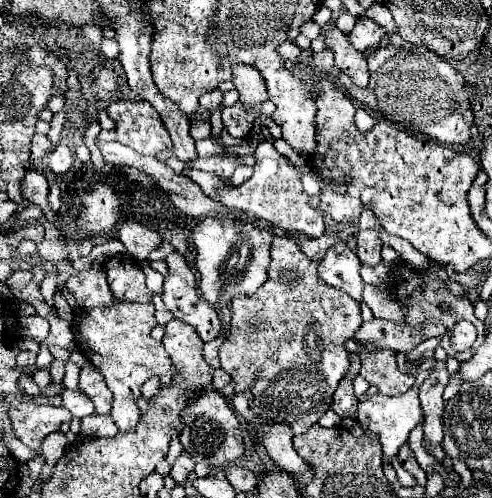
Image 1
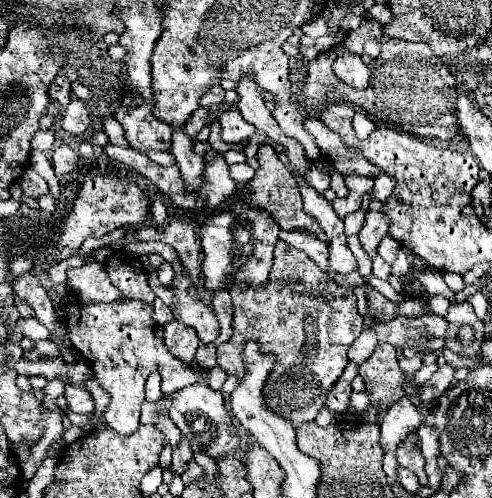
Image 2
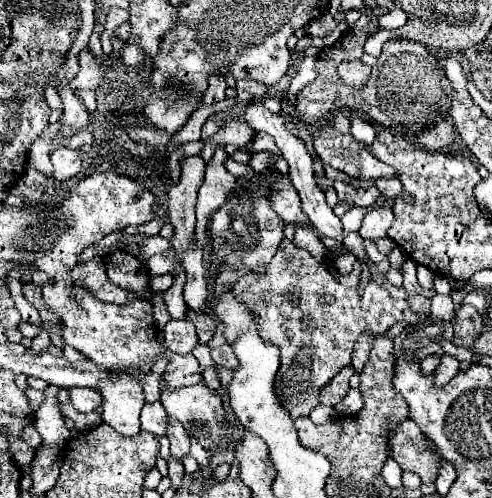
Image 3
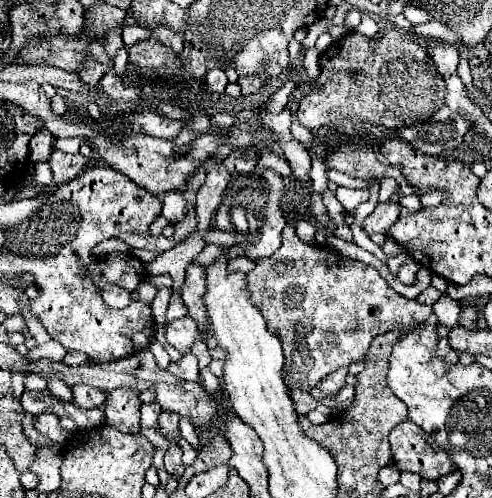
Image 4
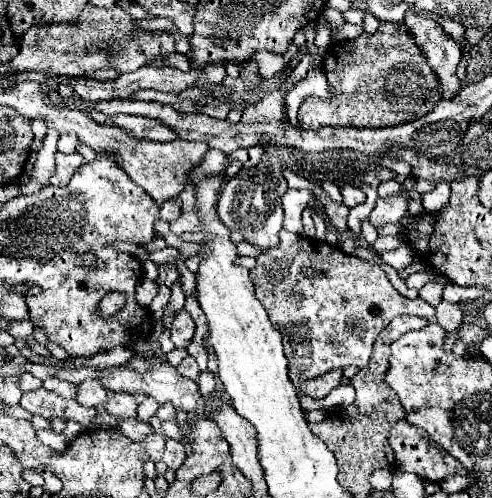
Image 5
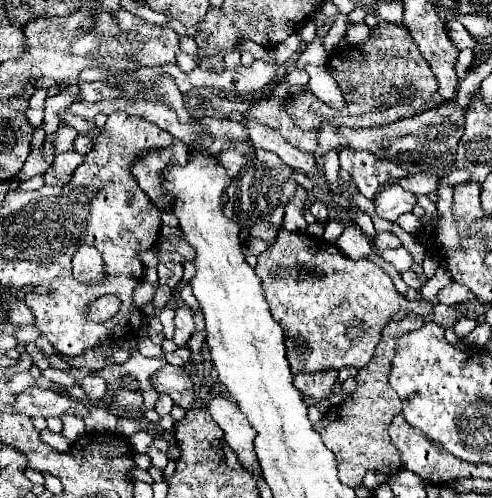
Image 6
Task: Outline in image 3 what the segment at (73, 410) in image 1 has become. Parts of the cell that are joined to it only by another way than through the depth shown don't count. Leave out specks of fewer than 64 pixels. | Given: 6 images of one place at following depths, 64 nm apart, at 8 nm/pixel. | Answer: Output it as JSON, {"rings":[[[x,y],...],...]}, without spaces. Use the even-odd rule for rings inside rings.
{"rings":[[[68,388],[70,404],[78,412],[94,412],[102,404],[102,394],[94,388]]]}

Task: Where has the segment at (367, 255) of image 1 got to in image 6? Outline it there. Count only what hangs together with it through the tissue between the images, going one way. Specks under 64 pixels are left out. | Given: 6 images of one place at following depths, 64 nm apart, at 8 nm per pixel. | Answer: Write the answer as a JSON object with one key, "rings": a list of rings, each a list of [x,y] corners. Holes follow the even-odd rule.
{"rings":[[[392,184],[390,190],[380,192],[374,200],[374,210],[382,220],[396,220],[400,214],[406,214],[416,204],[414,194],[406,192],[400,184]]]}

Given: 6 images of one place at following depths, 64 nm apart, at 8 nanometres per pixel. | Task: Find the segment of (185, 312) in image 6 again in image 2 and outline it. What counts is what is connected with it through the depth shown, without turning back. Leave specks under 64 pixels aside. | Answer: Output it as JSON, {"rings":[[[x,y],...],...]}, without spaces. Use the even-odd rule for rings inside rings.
{"rings":[[[178,320],[168,322],[164,326],[164,344],[174,358],[178,358],[190,366],[196,366],[200,370],[200,364],[196,360],[196,348],[198,348],[200,340],[192,326],[186,326]]]}

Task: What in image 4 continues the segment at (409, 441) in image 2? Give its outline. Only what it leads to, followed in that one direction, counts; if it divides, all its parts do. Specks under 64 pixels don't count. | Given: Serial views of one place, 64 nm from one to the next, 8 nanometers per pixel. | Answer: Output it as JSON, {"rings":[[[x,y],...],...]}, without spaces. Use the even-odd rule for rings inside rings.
{"rings":[[[410,420],[392,428],[390,446],[392,460],[400,472],[416,472],[424,480],[438,480],[454,470],[448,454],[438,444],[428,442],[426,434]]]}

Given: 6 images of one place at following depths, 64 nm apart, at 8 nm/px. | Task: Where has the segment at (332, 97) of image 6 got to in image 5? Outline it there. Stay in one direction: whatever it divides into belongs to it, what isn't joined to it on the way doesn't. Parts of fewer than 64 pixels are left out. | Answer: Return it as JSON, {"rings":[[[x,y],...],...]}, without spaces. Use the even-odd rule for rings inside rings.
{"rings":[[[310,70],[308,76],[298,82],[286,96],[286,114],[290,118],[290,122],[296,120],[296,114],[298,114],[298,108],[302,104],[304,98],[308,96],[316,96],[318,98],[330,98],[330,88],[328,88],[328,82],[324,78],[324,72],[322,70]]]}

